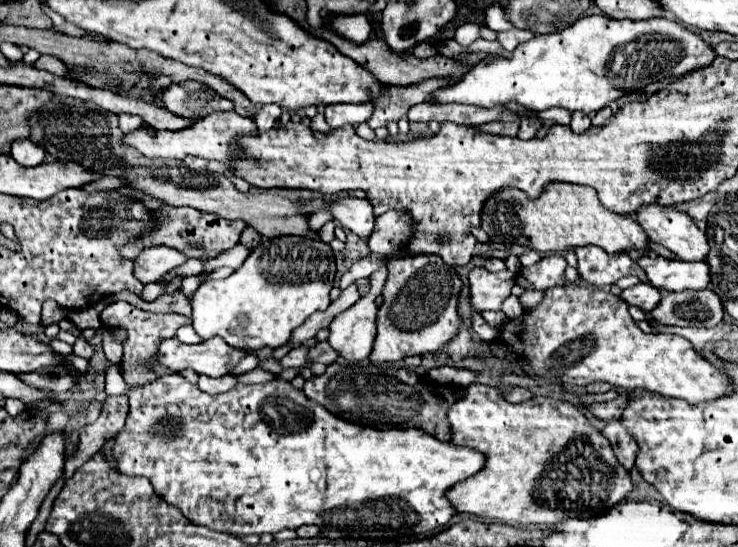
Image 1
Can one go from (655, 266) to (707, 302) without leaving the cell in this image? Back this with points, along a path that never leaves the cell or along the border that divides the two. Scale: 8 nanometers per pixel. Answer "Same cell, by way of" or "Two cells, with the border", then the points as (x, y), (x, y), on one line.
Two cells, with the border (660, 291), (682, 292), (688, 290), (699, 291), (708, 289)

